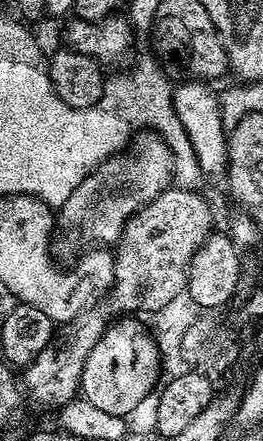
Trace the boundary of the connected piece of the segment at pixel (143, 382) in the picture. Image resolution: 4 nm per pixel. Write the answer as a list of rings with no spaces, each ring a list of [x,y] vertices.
[[[131,315],[122,319],[112,320],[107,326],[107,330],[97,339],[97,347],[89,351],[89,359],[85,359],[85,367],[81,374],[81,393],[93,407],[98,407],[100,411],[109,411],[109,415],[127,417],[131,412],[146,399],[151,393],[151,388],[155,385],[155,380],[159,377],[159,361],[161,361],[160,349],[156,338],[147,334],[147,329],[136,318]]]

